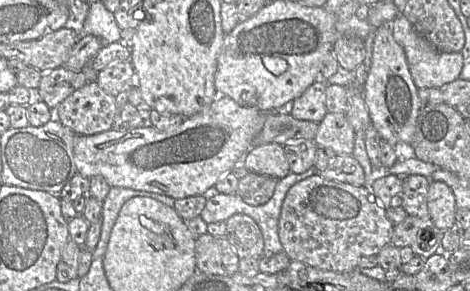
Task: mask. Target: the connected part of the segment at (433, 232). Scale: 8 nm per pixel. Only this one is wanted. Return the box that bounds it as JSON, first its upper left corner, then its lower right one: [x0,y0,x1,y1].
[390,215,444,260]

